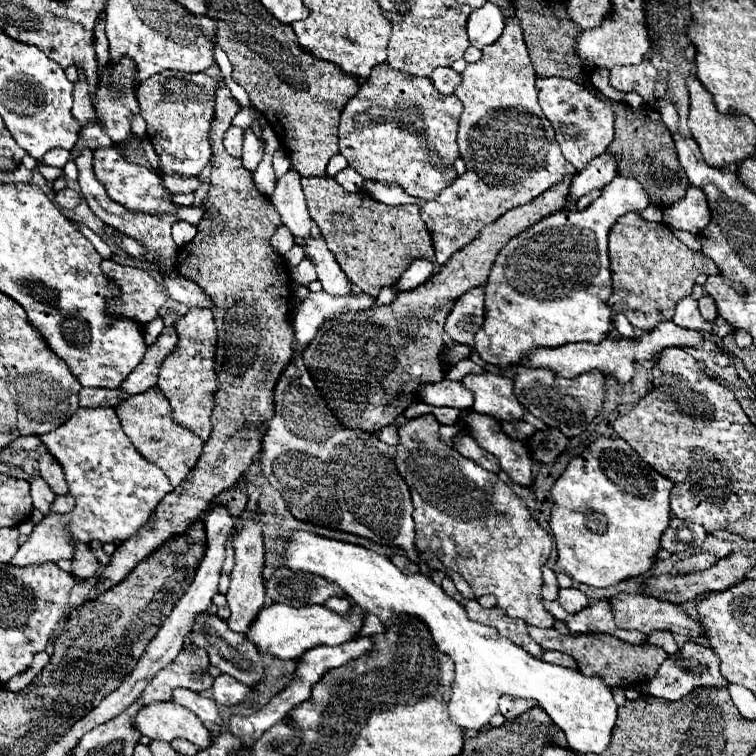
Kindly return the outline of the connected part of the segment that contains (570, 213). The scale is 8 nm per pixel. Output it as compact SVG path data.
M616 176L608 186L602 188L600 198L596 198L586 210L562 210L544 218L540 224L530 226L524 230L524 234L512 238L498 254L484 286L484 324L474 338L478 356L498 368L512 368L536 348L558 348L572 342L602 342L610 334L612 326L612 310L608 308L608 298L612 294L606 242L608 232L618 216L632 210L642 212L648 204L648 196L638 180Z

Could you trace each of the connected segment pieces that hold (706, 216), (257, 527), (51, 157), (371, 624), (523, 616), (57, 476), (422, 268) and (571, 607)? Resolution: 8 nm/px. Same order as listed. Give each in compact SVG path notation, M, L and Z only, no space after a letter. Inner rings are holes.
M690 186L682 200L664 208L663 222L678 230L700 234L710 222L710 208L702 188Z
M248 520L244 522L244 528L240 530L240 534L234 538L234 550L236 550L236 564L230 576L230 588L228 588L228 608L230 608L230 618L228 618L228 628L232 632L238 634L246 634L252 626L252 622L256 620L258 612L264 606L264 582L262 582L262 570L264 570L264 536L262 536L262 524Z
M56 148L56 150L50 150L42 162L48 164L48 166L58 166L58 168L64 168L64 164L70 160L70 150L64 150L64 148Z
M366 614L364 618L364 632L360 632L360 636L372 636L372 634L382 634L386 628L382 626L382 622L376 618L376 614Z
M432 414L408 420L400 426L400 444L396 446L396 466L400 476L406 480L414 512L412 518L416 522L416 548L418 558L422 562L440 560L446 568L460 574L476 592L476 596L494 594L498 598L498 606L504 606L508 616L520 618L526 624L540 626L540 628L552 628L554 618L550 612L542 606L540 586L542 576L540 568L546 564L550 550L552 550L552 536L538 526L538 522L532 518L530 508L516 496L512 486L498 476L492 474L472 460L460 456L454 452L452 446L438 440L438 420Z
M42 454L38 458L38 472L40 476L46 480L46 484L50 486L50 490L54 494L68 494L68 484L64 478L64 470L60 468L60 464L52 458L52 454Z
M428 258L416 260L408 266L408 270L402 274L402 278L396 282L398 290L414 290L418 286L422 286L432 274L436 272L436 264Z
M566 588L558 592L558 602L566 612L578 612L580 608L588 606L588 598L578 588Z

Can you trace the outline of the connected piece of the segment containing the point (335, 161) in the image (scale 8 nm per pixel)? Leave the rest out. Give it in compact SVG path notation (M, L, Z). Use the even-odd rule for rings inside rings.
M336 154L336 156L328 162L328 166L326 166L326 176L328 176L328 178L334 178L334 176L336 176L338 172L342 172L346 166L348 166L346 158L340 156L340 154Z

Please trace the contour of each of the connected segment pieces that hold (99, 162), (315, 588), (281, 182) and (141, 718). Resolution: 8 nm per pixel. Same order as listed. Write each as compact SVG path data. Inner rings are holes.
M114 146L94 150L94 170L96 170L98 182L102 182L102 186L110 194L110 200L122 204L126 210L144 212L144 214L152 214L152 216L176 212L176 204L172 202L172 194L164 186L162 176L158 176L150 168L144 168L142 164L126 158Z
M278 568L266 584L266 596L272 602L280 604L288 602L290 606L298 608L298 606L324 604L332 596L346 598L346 592L322 576L310 572L300 574L288 568Z
M290 170L280 176L274 192L270 194L270 202L276 206L282 216L282 222L296 238L304 238L304 234L310 234L312 218L306 208L306 198L300 186L300 174Z
M156 702L144 706L136 716L136 728L152 740L172 742L174 738L184 738L200 750L208 748L212 742L212 734L200 718L176 702Z

